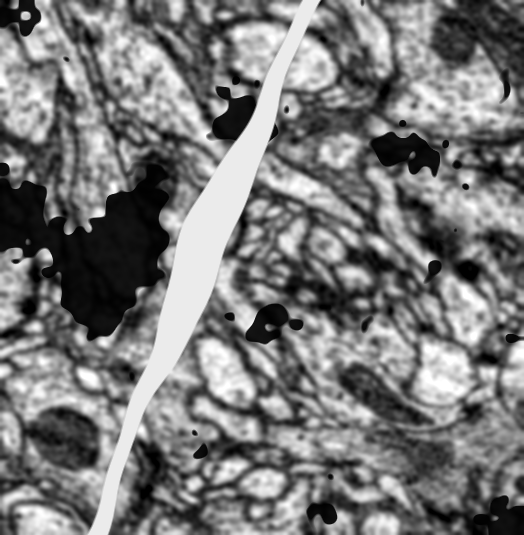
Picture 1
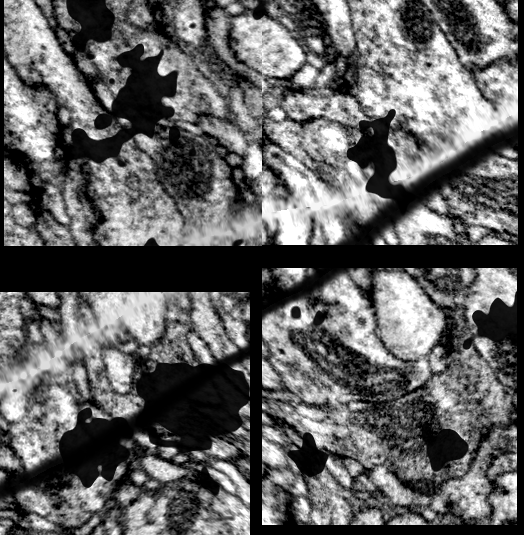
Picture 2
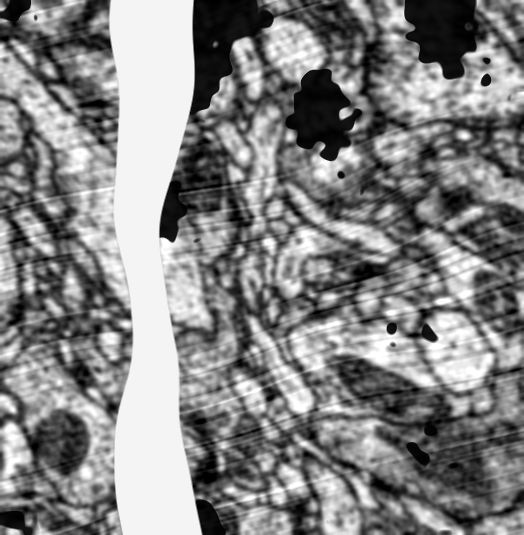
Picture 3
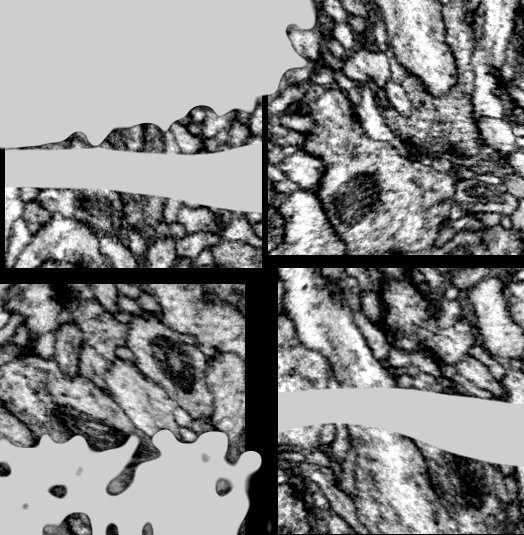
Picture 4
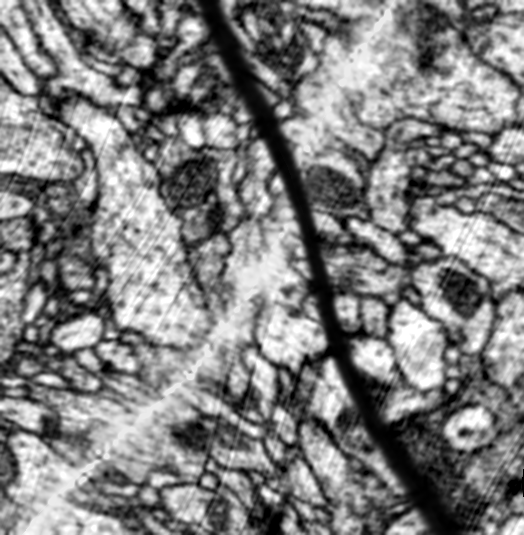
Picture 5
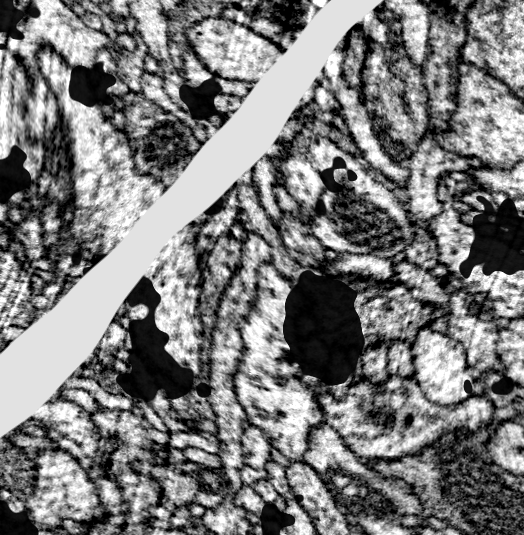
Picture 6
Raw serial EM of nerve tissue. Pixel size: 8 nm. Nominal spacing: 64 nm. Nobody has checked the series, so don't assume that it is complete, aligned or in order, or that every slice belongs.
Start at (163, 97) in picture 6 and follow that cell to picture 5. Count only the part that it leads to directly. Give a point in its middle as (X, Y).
(191, 129)

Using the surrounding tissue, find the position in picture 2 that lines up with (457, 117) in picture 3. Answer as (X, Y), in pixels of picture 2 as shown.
(423, 130)

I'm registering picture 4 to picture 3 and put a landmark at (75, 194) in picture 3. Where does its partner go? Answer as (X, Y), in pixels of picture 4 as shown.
(376, 489)

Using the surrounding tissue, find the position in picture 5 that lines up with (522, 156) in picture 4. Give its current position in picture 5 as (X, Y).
(277, 402)

